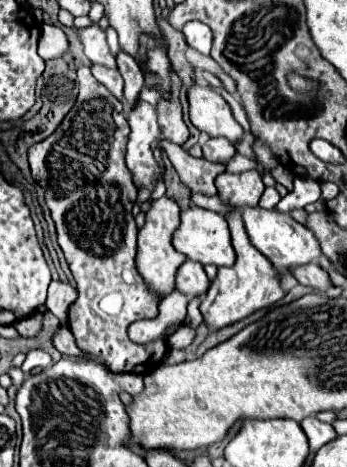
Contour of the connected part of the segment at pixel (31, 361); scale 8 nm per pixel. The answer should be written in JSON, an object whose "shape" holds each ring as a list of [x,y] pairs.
{"shape":[[[35,349],[35,351],[29,351],[29,353],[27,353],[27,359],[25,359],[25,363],[23,363],[21,369],[23,369],[25,373],[29,373],[29,371],[35,369],[35,367],[49,367],[49,365],[51,365],[49,353]]]}

